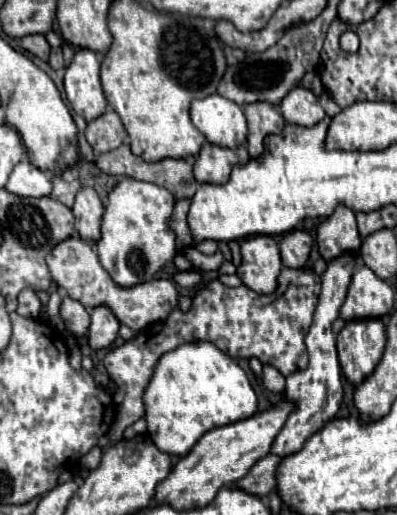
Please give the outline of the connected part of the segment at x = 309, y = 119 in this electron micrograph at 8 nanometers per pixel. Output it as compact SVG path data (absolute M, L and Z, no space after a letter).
M293 88L279 104L279 112L289 124L297 126L315 126L325 118L325 112L317 100L317 96L307 88Z

